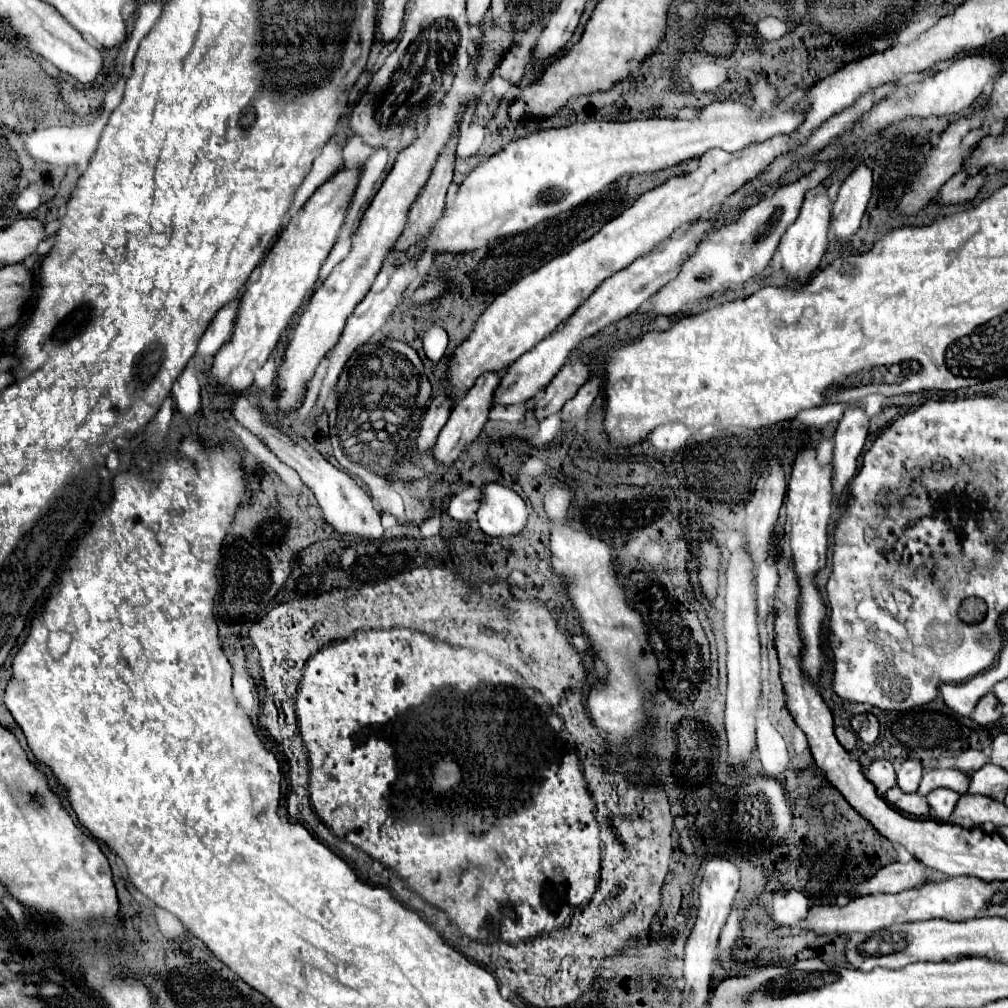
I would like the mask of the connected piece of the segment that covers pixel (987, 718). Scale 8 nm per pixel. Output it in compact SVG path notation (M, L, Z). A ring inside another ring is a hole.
M990 692L990 694L986 694L986 696L982 696L982 698L978 700L978 704L976 704L976 708L974 708L974 712L972 712L970 718L972 718L976 724L986 726L986 724L996 722L998 718L1002 718L1002 714L1004 714L1002 704L998 704L998 700L994 700L994 694Z

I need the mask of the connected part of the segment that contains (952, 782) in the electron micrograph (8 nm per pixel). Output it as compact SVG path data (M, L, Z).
M954 768L932 770L932 772L924 774L924 778L920 782L920 788L918 788L918 794L926 796L936 788L950 788L958 794L964 794L966 792L966 780L970 780L970 778L964 772L958 772Z

